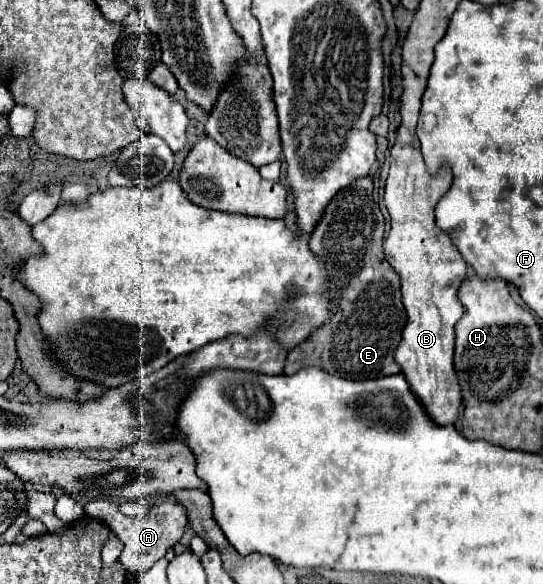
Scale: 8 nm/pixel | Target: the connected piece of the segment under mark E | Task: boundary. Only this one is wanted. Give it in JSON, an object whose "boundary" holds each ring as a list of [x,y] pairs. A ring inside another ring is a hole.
{"boundary":[[[370,176],[358,178],[348,188],[342,188],[334,200],[326,206],[322,214],[322,222],[316,224],[314,232],[310,234],[310,248],[318,256],[324,258],[328,276],[330,276],[330,302],[332,302],[332,320],[312,332],[312,336],[300,344],[298,348],[290,350],[286,356],[284,374],[294,374],[304,366],[318,366],[326,372],[332,372],[342,378],[350,380],[366,380],[366,378],[384,378],[400,372],[400,366],[394,360],[394,350],[400,344],[402,330],[406,324],[406,310],[400,300],[400,278],[394,268],[386,262],[382,252],[384,240],[384,216],[374,202],[374,184]]]}

